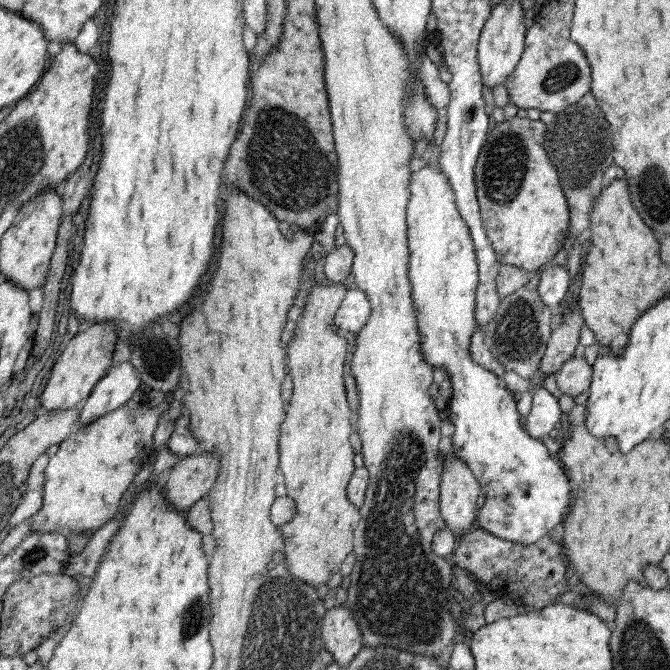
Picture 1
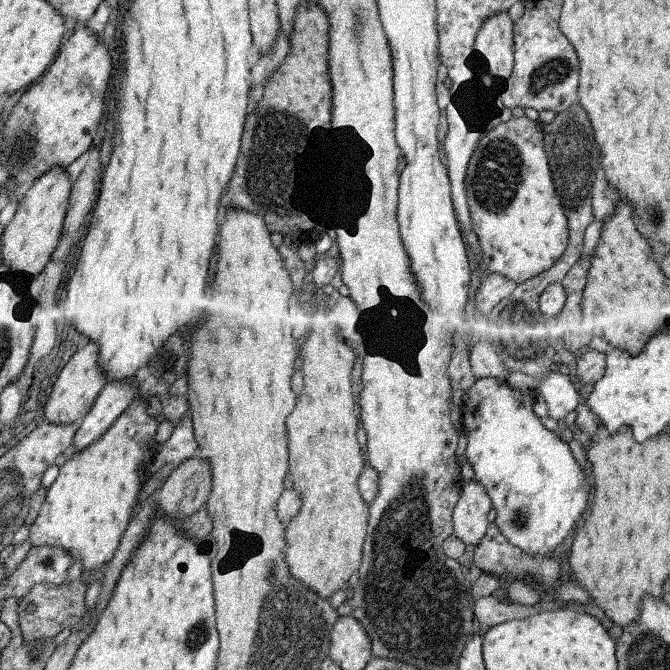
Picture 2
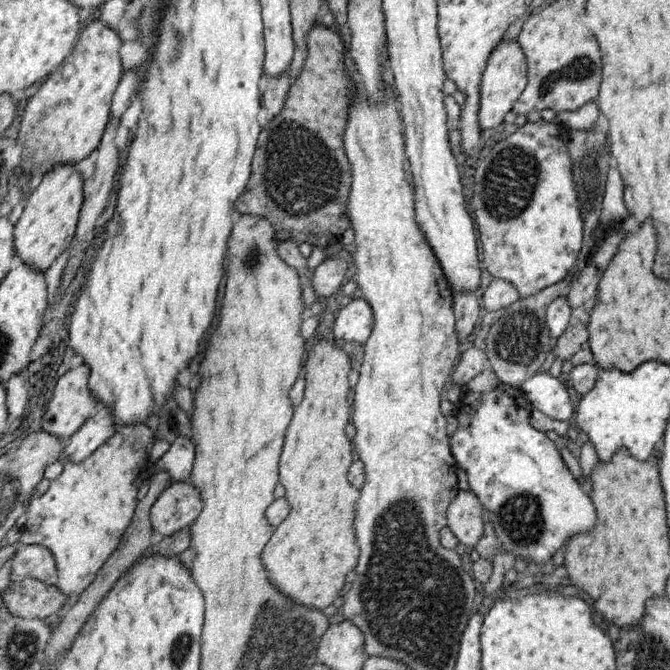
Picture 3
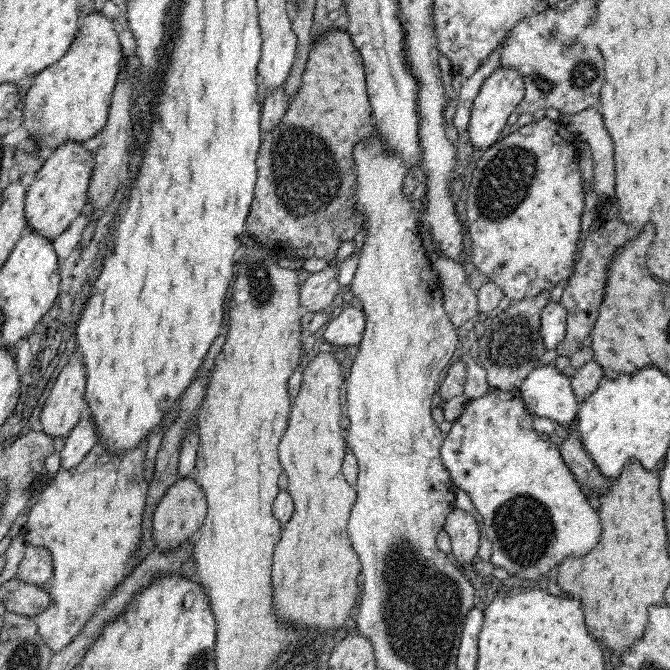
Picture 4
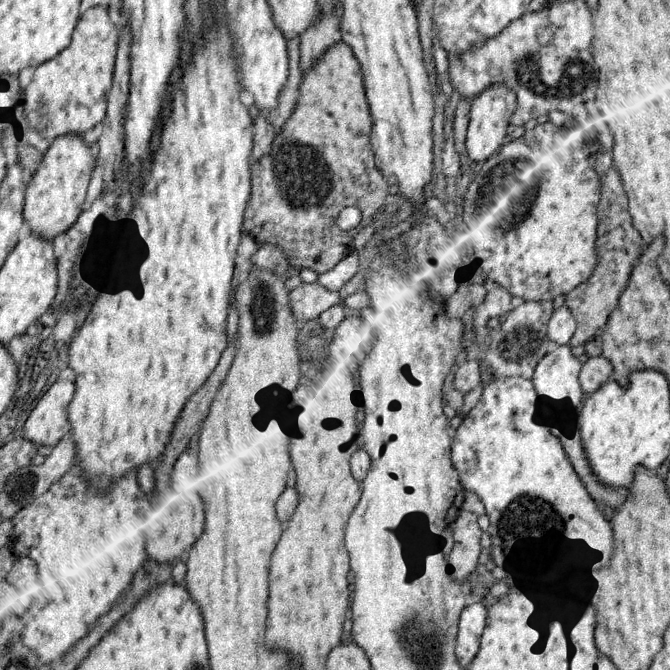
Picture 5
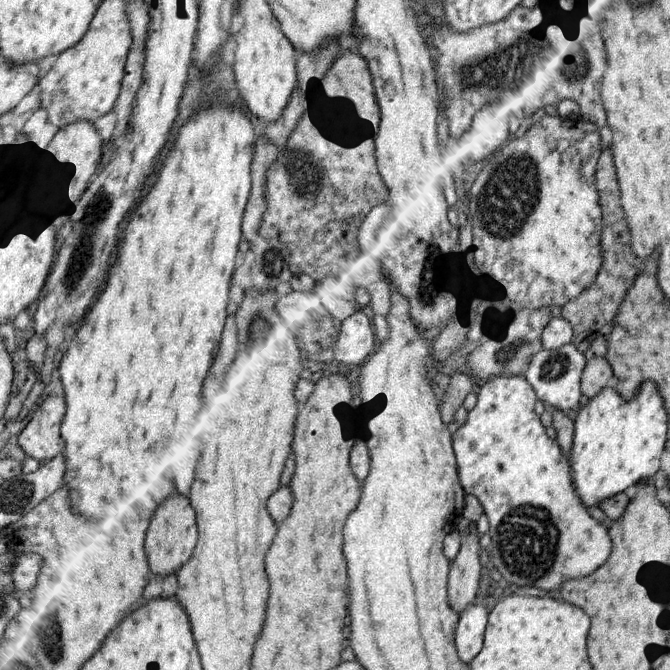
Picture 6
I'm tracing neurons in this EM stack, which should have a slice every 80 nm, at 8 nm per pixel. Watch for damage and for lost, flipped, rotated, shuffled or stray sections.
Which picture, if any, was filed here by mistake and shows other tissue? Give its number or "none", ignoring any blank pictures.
none

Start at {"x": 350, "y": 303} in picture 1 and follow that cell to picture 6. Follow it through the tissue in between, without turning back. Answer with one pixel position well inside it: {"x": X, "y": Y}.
{"x": 355, "y": 341}

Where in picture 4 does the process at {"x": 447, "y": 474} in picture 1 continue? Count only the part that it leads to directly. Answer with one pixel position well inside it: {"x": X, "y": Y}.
{"x": 464, "y": 533}

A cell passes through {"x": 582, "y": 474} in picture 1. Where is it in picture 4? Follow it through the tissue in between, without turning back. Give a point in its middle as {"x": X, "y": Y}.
{"x": 618, "y": 582}

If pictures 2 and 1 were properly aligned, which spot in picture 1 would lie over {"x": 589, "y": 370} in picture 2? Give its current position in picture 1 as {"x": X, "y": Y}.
{"x": 577, "y": 379}

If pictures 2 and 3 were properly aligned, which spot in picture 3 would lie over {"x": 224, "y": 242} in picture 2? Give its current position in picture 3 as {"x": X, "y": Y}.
{"x": 229, "y": 241}

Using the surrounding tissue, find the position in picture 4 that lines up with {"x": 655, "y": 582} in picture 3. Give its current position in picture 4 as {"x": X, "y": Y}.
{"x": 647, "y": 583}

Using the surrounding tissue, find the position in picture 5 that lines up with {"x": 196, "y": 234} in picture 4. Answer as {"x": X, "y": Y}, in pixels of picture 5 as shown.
{"x": 189, "y": 234}

